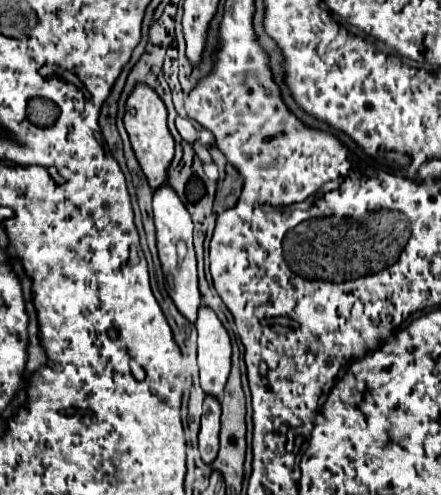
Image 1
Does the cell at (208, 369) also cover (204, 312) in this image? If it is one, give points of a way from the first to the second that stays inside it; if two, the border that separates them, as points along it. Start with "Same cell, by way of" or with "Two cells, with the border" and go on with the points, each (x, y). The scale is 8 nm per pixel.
Same cell, by way of (207, 341)

